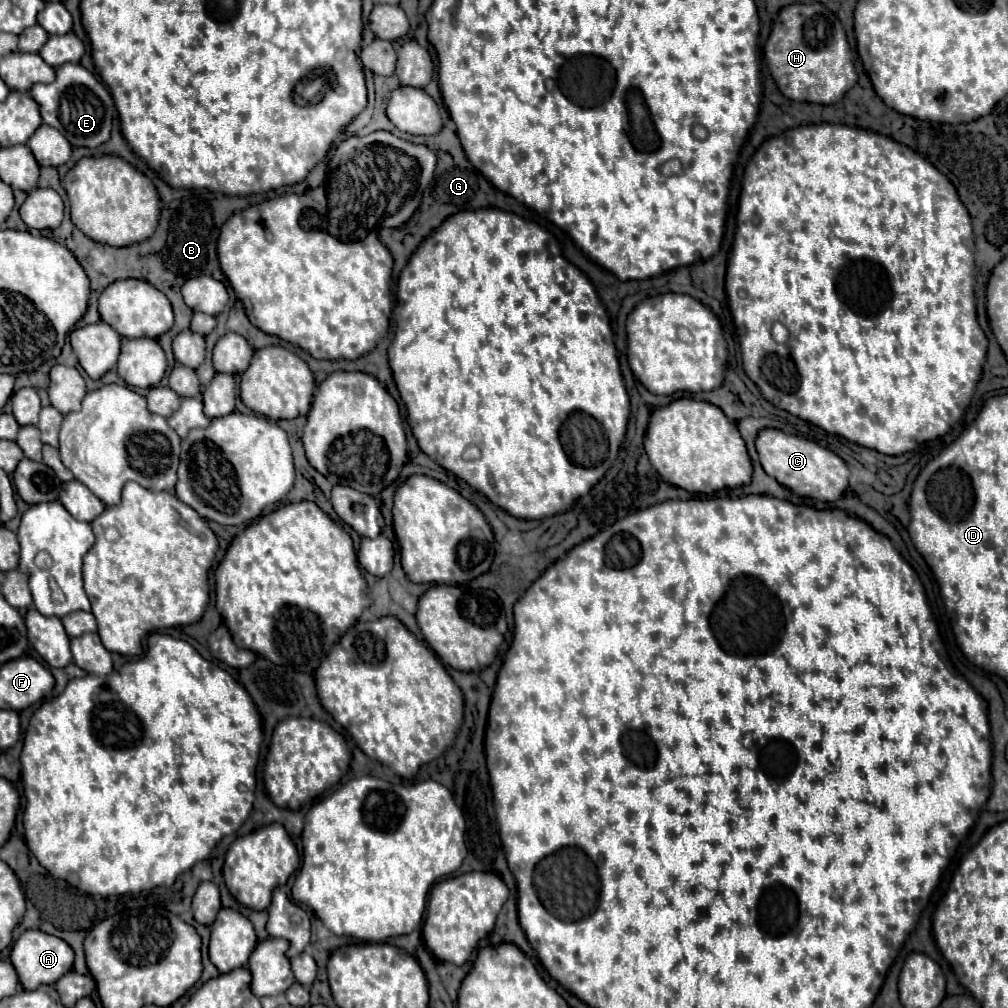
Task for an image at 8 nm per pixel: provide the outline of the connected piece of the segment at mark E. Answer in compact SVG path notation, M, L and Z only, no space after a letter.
M64 64L56 68L56 80L52 84L36 84L30 88L30 96L40 106L44 124L56 128L72 146L96 148L110 138L110 124L114 116L114 100L106 86L100 84L82 64Z

